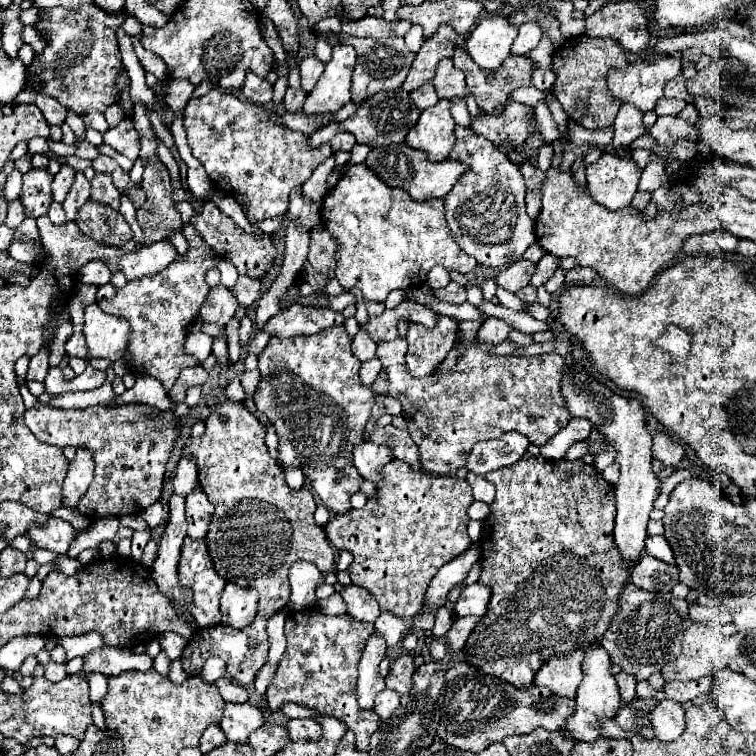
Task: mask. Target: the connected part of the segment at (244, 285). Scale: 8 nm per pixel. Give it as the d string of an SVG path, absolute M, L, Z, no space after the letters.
M240 275L238 277L238 283L232 287L232 291L238 297L238 303L240 305L250 307L254 303L254 299L260 297L260 285L262 285L262 279Z

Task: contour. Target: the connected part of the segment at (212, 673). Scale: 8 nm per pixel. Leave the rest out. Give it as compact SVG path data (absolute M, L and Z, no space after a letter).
M212 657L212 659L208 659L208 661L204 663L204 667L202 667L202 671L200 671L200 677L202 677L206 683L214 683L216 679L220 679L220 677L224 675L224 669L226 669L224 661L218 659L218 657Z

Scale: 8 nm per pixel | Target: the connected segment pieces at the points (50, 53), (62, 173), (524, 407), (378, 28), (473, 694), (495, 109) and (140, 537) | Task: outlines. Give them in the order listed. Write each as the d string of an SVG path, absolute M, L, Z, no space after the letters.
M82 5L76 13L62 7L48 9L36 23L36 29L48 33L50 45L46 45L40 57L34 57L32 65L26 69L28 77L34 75L44 85L44 93L54 99L56 85L60 85L58 101L78 115L86 115L90 111L104 113L106 107L114 105L118 99L118 89L114 87L114 81L120 73L122 61L116 41L116 29L122 23L122 13L112 15L98 9L96 5Z
M62 165L62 169L54 175L54 181L52 181L52 193L54 193L54 201L62 203L70 185L74 181L74 169L68 167L68 165Z
M394 339L388 343L378 343L378 357L382 367L388 371L388 395L398 399L402 405L402 415L408 425L408 433L412 435L414 443L420 447L420 461L422 469L434 475L456 475L460 467L466 465L470 449L478 441L496 439L506 431L518 431L526 435L534 445L544 445L552 435L556 435L562 427L568 425L570 417L564 407L560 395L560 373L564 369L564 357L546 353L546 355L492 355L494 343L474 339L470 345L456 343L458 361L450 371L436 369L430 377L410 377L406 373L404 363L404 345L402 339Z
M362 17L358 21L342 21L342 31L356 35L356 37L370 37L370 39L386 39L394 35L404 35L410 29L408 21L384 21L376 17Z
M456 663L446 673L446 685L438 697L442 711L438 737L450 747L480 753L492 743L500 743L508 735L532 733L538 727L560 729L566 725L566 719L574 713L574 699L558 697L546 687L530 685L528 689L516 689L510 683L482 675L466 663Z
M458 47L458 49L454 51L452 61L454 61L454 65L456 65L458 69L464 71L464 75L466 75L466 87L468 87L470 93L474 95L478 107L480 107L482 111L486 111L486 113L494 113L494 115L498 115L500 109L506 105L506 101L508 101L508 93L510 93L512 89L522 87L522 85L532 85L532 83L530 83L532 61L530 61L528 57L510 55L498 69L488 71L488 69L482 69L482 67L478 67L478 65L474 65L474 61L472 61L470 55L466 53L466 49Z
M136 531L132 535L132 559L140 559L142 557L142 549L146 547L146 543L150 541L150 531Z

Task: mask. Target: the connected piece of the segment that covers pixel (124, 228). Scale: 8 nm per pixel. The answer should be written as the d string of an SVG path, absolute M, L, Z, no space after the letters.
M94 199L86 201L86 205L78 209L76 225L82 229L82 233L86 233L86 237L92 237L102 245L120 247L132 239L132 229L122 213Z

